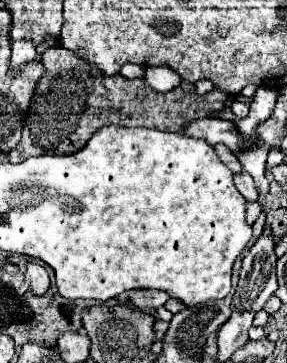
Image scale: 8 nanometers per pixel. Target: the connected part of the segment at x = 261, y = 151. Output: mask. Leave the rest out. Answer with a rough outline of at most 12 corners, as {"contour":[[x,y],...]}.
{"contour":[[264,146],[238,154],[244,170],[254,178],[256,190],[268,194]]}

